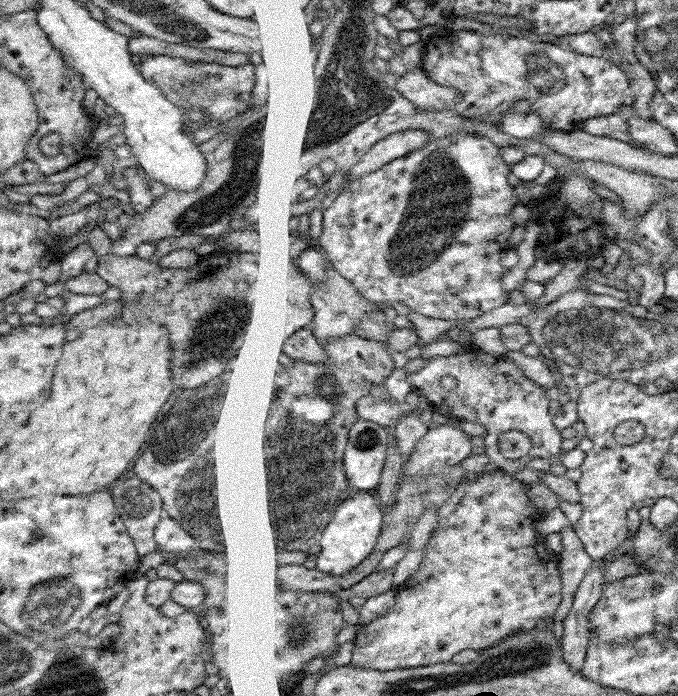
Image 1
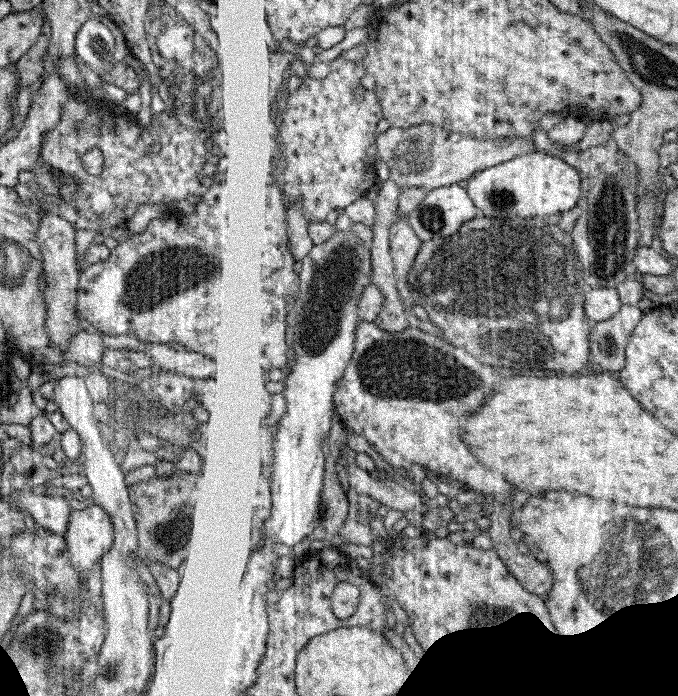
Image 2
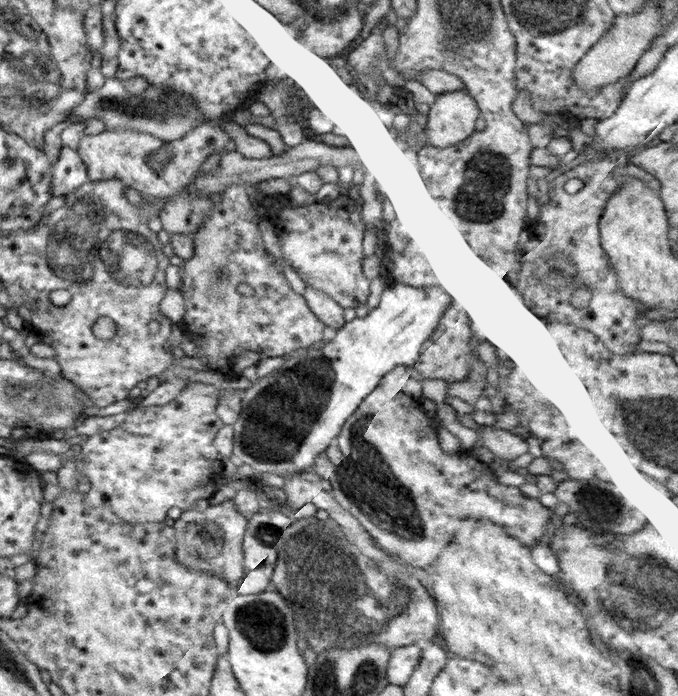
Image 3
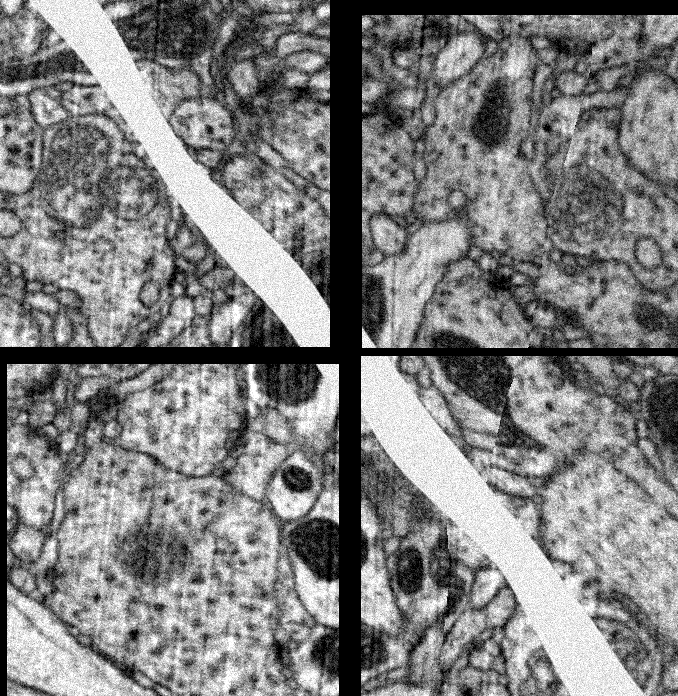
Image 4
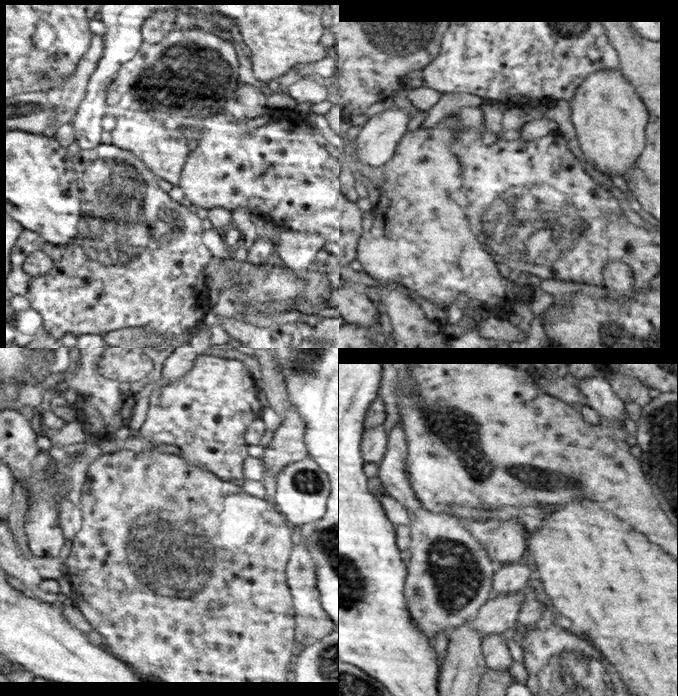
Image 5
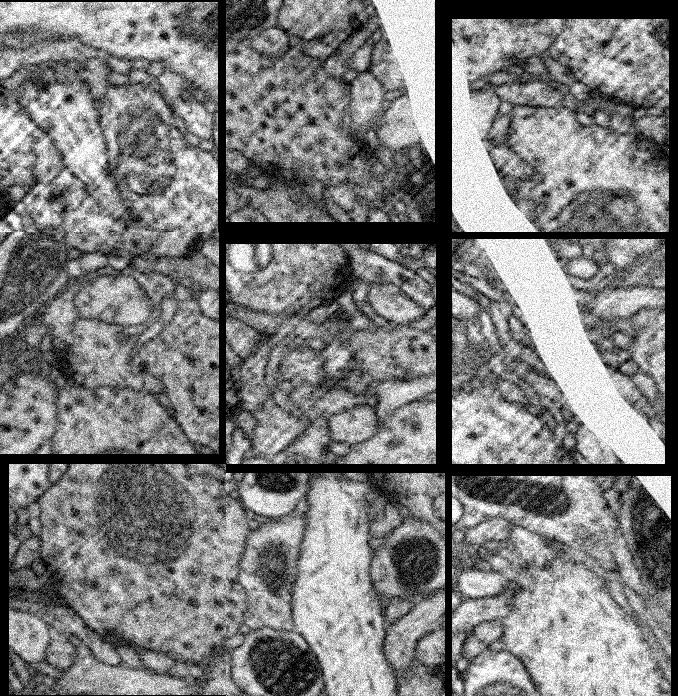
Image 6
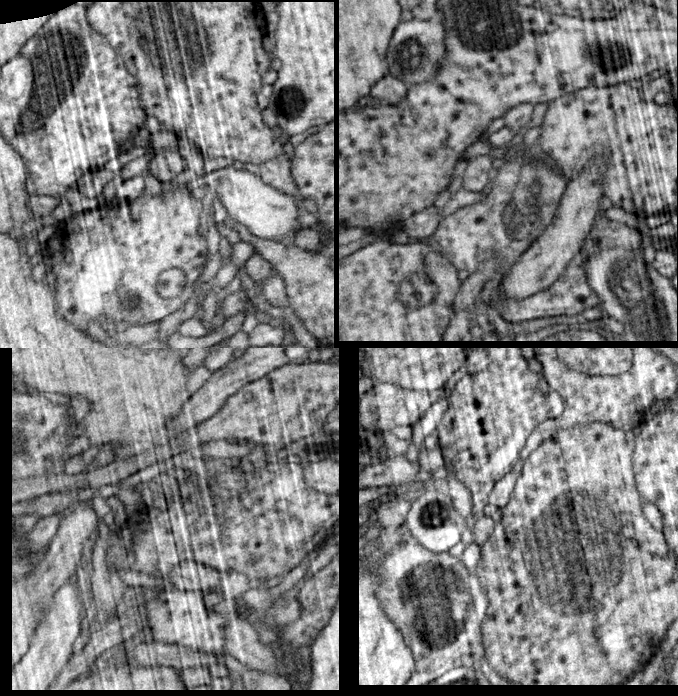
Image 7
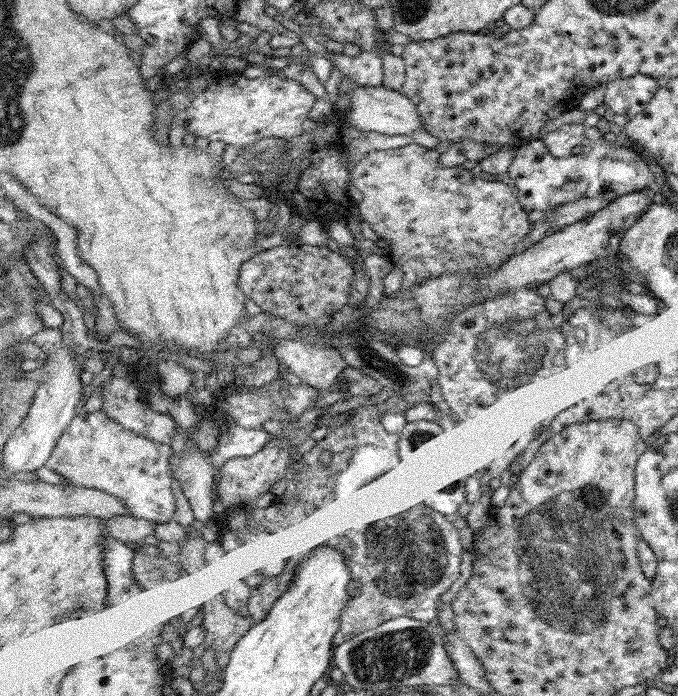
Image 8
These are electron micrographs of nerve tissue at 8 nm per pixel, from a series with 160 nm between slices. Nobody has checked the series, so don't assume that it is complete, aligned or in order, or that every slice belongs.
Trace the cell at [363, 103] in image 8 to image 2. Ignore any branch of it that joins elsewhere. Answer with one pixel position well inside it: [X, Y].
[90, 532]

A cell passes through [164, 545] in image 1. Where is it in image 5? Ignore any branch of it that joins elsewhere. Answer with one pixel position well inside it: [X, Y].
[509, 578]

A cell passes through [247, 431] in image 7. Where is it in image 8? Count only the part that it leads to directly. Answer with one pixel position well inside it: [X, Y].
[297, 283]

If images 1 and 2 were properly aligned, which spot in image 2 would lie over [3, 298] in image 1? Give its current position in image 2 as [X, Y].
[497, 572]

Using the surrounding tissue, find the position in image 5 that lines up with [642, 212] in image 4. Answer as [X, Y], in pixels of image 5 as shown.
[608, 231]

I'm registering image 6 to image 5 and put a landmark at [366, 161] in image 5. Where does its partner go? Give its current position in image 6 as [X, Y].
[409, 129]

